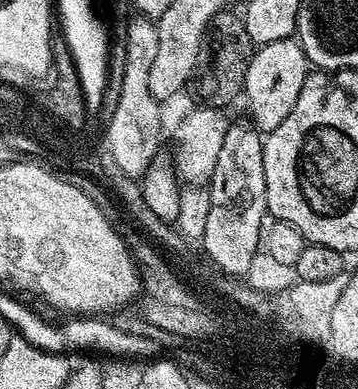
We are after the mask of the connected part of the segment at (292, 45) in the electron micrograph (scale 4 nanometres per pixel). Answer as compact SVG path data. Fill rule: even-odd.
M293 38L275 40L266 46L257 46L247 68L243 101L249 105L248 117L254 126L262 132L279 128L283 120L287 120L291 108L295 108L295 100L299 100L299 92L303 92L305 77L311 73L307 56L300 42Z

